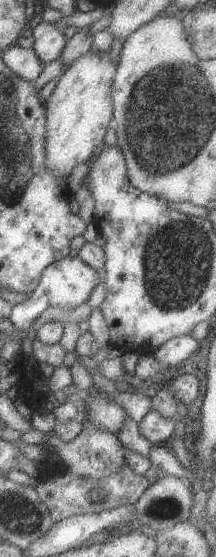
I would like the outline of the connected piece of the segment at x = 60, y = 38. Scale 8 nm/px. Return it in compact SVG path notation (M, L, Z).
M41 21L33 30L33 48L44 64L51 64L62 58L68 39L57 23Z

